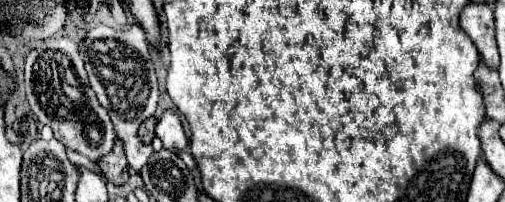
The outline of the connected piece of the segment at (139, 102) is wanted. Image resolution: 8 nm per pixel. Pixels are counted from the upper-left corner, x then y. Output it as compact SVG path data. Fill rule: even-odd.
M137 23L129 25L125 31L117 31L107 25L97 25L87 31L81 51L85 57L85 71L89 75L89 83L103 109L107 109L117 139L121 139L125 145L127 163L135 171L139 171L143 165L147 165L153 147L141 143L137 131L141 123L155 113L157 99L159 99L157 77L155 77L149 45L145 41L145 33Z

